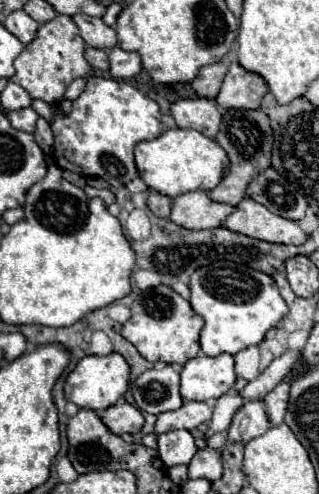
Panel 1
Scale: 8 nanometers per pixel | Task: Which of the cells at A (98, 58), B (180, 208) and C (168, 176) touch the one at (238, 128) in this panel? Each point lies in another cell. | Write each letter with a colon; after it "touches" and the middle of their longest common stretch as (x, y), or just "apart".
A: apart
B: touches (218, 202)
C: touches (228, 162)

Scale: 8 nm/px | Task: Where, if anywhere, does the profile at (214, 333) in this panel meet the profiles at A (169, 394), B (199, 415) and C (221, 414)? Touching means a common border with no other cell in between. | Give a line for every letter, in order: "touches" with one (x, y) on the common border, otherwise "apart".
A: apart
B: apart
C: apart

